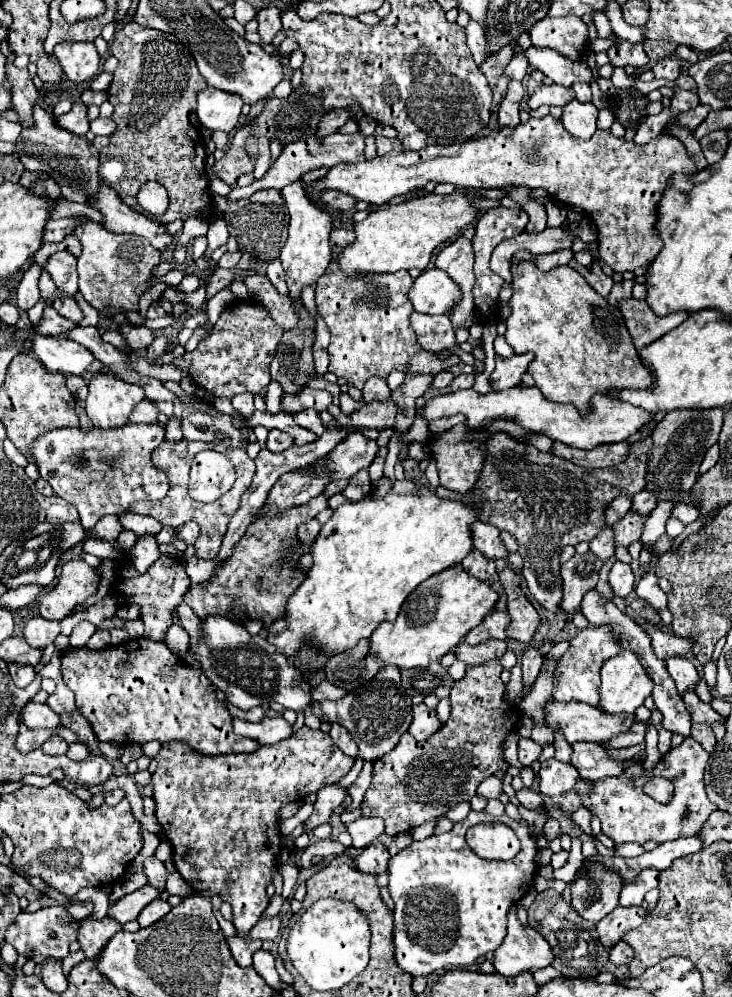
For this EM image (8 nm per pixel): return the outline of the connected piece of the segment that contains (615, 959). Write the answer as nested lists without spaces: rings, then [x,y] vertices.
[[[624,941],[616,943],[616,945],[610,949],[610,961],[612,961],[614,965],[628,965],[628,963],[632,961],[632,957],[634,957],[634,951],[632,951],[632,947],[630,947],[628,943],[624,943]]]

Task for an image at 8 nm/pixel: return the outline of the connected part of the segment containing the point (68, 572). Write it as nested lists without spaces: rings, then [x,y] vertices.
[[[82,559],[64,563],[54,589],[44,593],[40,599],[40,615],[44,619],[62,621],[74,611],[74,607],[86,603],[88,597],[96,595],[98,583],[100,577],[96,569],[86,565]]]

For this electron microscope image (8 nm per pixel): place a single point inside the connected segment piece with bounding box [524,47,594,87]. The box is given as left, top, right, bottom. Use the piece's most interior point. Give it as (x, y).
(563, 71)

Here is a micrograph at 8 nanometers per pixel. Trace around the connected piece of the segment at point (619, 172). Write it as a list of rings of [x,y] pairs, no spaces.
[[[552,115],[544,119],[530,119],[526,123],[518,123],[518,127],[502,127],[492,135],[484,135],[478,139],[468,139],[454,143],[450,147],[430,145],[422,151],[392,151],[384,157],[374,157],[372,161],[362,163],[340,163],[328,171],[322,181],[316,181],[314,187],[338,189],[342,193],[354,195],[360,201],[370,205],[384,205],[396,195],[404,195],[408,191],[424,189],[430,181],[434,183],[450,183],[458,189],[512,189],[512,187],[528,187],[528,189],[546,189],[554,201],[564,205],[580,207],[590,215],[590,219],[598,227],[598,249],[600,259],[610,265],[614,271],[634,271],[638,267],[650,265],[652,259],[662,251],[662,239],[658,231],[654,231],[658,221],[658,203],[668,187],[668,181],[674,173],[694,175],[698,169],[694,161],[688,157],[684,143],[668,133],[660,133],[646,145],[636,145],[634,141],[624,141],[622,137],[614,137],[610,131],[596,131],[592,139],[584,141],[572,137],[560,119]]]

